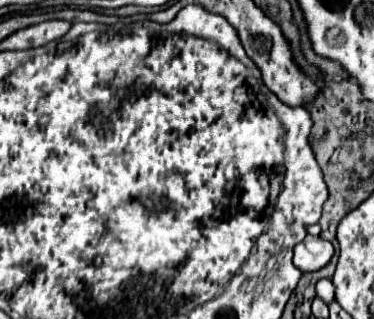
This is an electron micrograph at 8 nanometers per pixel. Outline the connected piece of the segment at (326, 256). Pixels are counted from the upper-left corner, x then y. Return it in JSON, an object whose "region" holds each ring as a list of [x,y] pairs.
{"region":[[[310,236],[304,238],[296,248],[294,248],[294,264],[302,270],[302,272],[312,272],[312,270],[320,270],[324,264],[328,264],[328,260],[332,258],[334,248],[330,242],[322,240],[320,236]]]}

